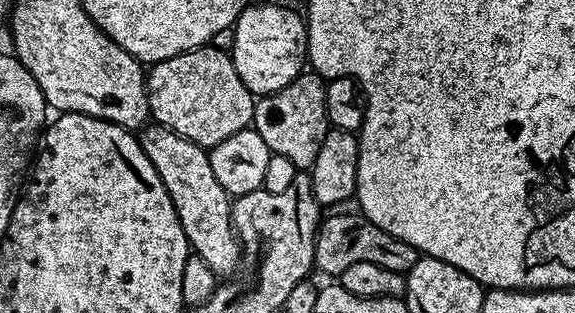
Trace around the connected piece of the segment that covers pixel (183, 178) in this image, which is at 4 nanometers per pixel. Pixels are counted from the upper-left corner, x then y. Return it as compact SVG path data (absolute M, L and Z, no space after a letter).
M156 122L146 123L140 129L139 139L143 154L151 158L151 166L155 166L159 178L163 178L163 186L167 186L167 194L175 206L175 214L179 214L190 249L216 274L236 273L243 253L237 233L233 231L233 205L229 193L219 186L211 171L208 151Z

